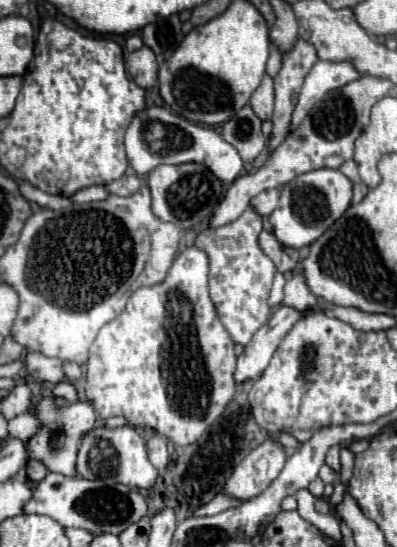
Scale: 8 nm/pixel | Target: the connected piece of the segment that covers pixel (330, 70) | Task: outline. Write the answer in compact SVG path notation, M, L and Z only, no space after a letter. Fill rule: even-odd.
M319 60L313 70L307 74L301 94L299 94L299 102L295 106L293 118L291 118L291 130L297 128L301 124L301 120L305 118L305 114L331 90L341 88L349 82L355 82L357 78L365 76L363 72L359 72L351 62L327 62L327 60Z

